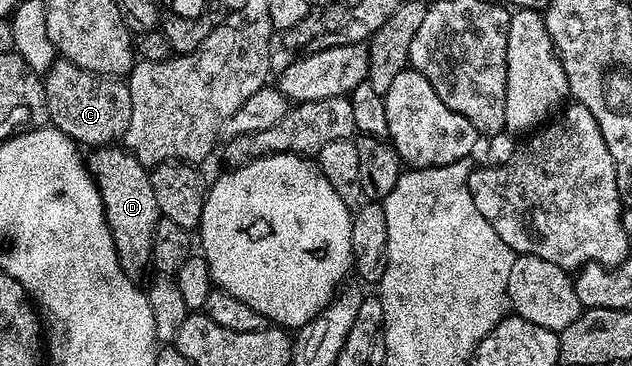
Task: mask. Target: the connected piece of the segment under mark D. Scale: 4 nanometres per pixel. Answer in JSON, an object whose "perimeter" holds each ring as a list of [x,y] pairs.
{"perimeter":[[[121,145],[96,148],[88,156],[87,166],[99,189],[107,225],[115,241],[115,253],[123,273],[131,280],[140,280],[140,275],[150,270],[151,241],[155,237],[155,225],[162,218],[155,201],[155,189],[151,189],[149,171],[134,157],[133,152]]]}

